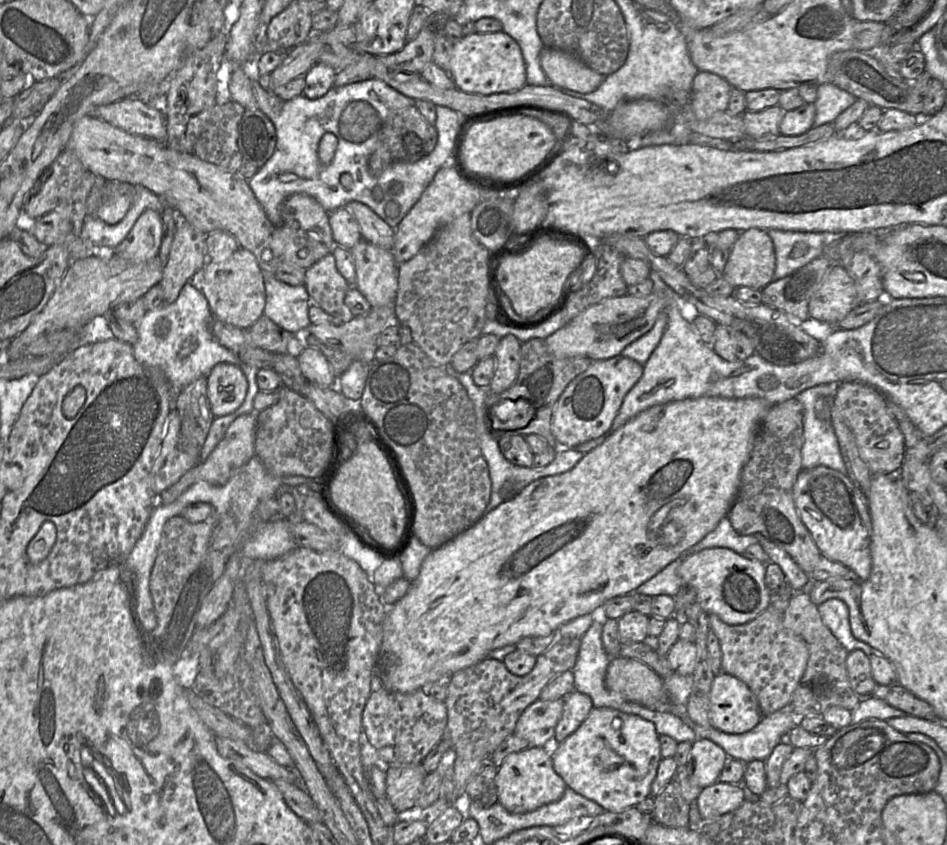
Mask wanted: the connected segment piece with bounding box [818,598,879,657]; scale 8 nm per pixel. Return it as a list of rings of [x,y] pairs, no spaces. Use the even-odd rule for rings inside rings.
[[[838,598],[828,599],[818,606],[818,610],[824,625],[848,652],[861,650],[868,657],[879,654],[878,650],[853,636],[849,622],[849,609],[845,602]]]

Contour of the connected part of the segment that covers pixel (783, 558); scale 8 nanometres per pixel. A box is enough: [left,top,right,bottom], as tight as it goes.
[753,534,810,592]

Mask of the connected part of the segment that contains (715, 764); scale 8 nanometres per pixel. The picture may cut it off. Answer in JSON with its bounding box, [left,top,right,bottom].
[686,738,728,789]

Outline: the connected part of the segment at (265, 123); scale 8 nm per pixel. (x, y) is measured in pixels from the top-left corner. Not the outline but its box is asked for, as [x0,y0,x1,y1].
[237,109,276,169]

